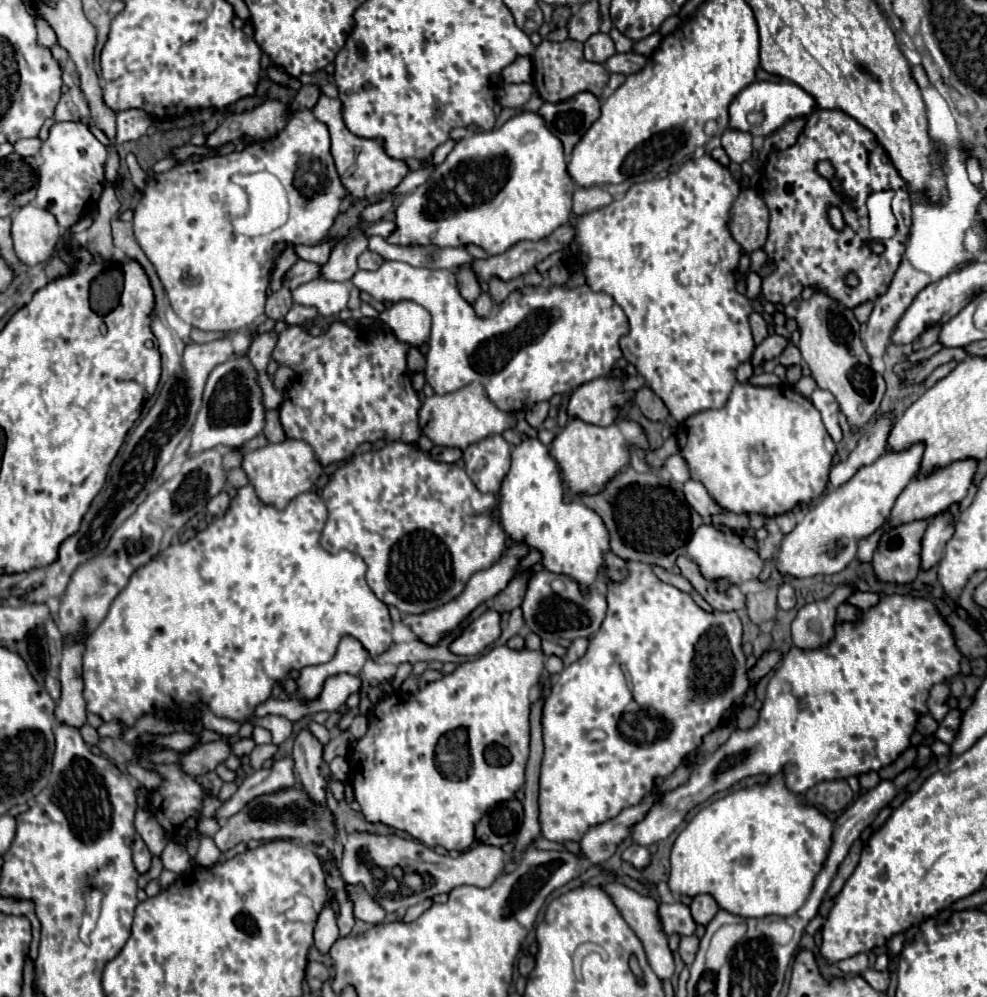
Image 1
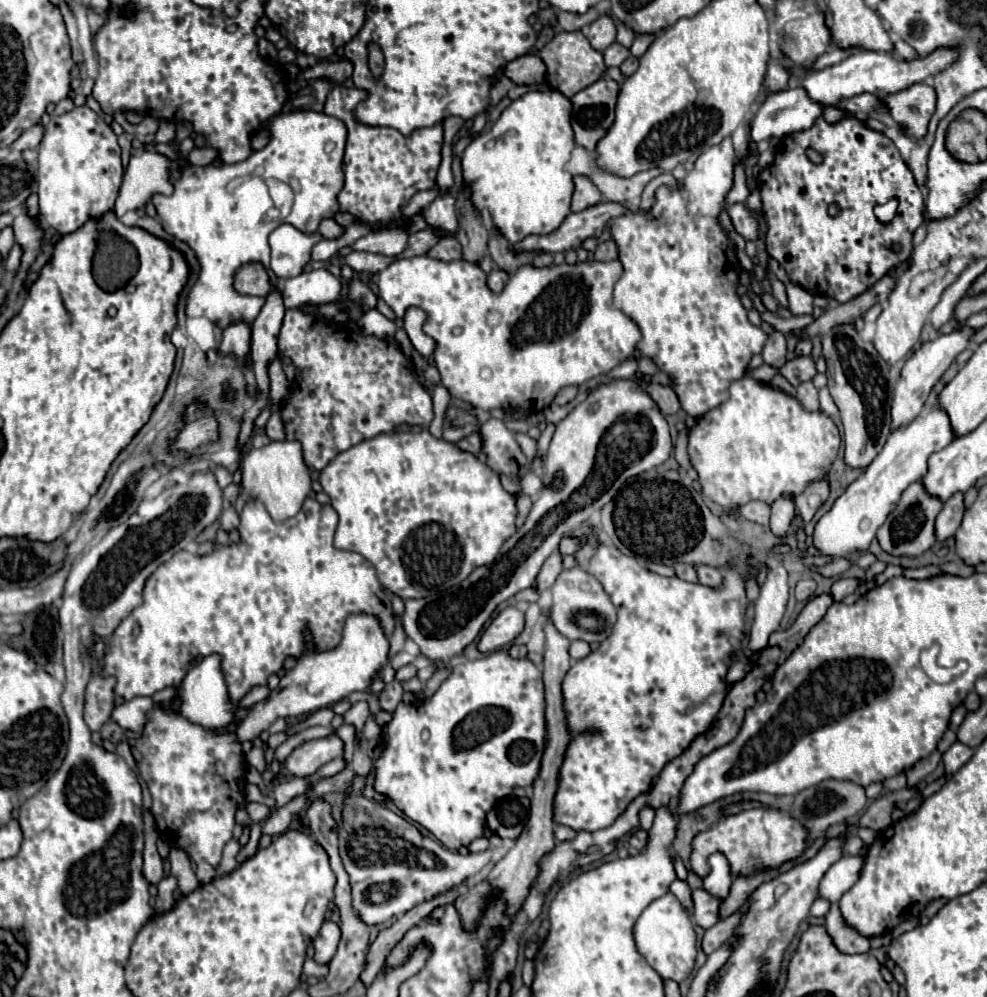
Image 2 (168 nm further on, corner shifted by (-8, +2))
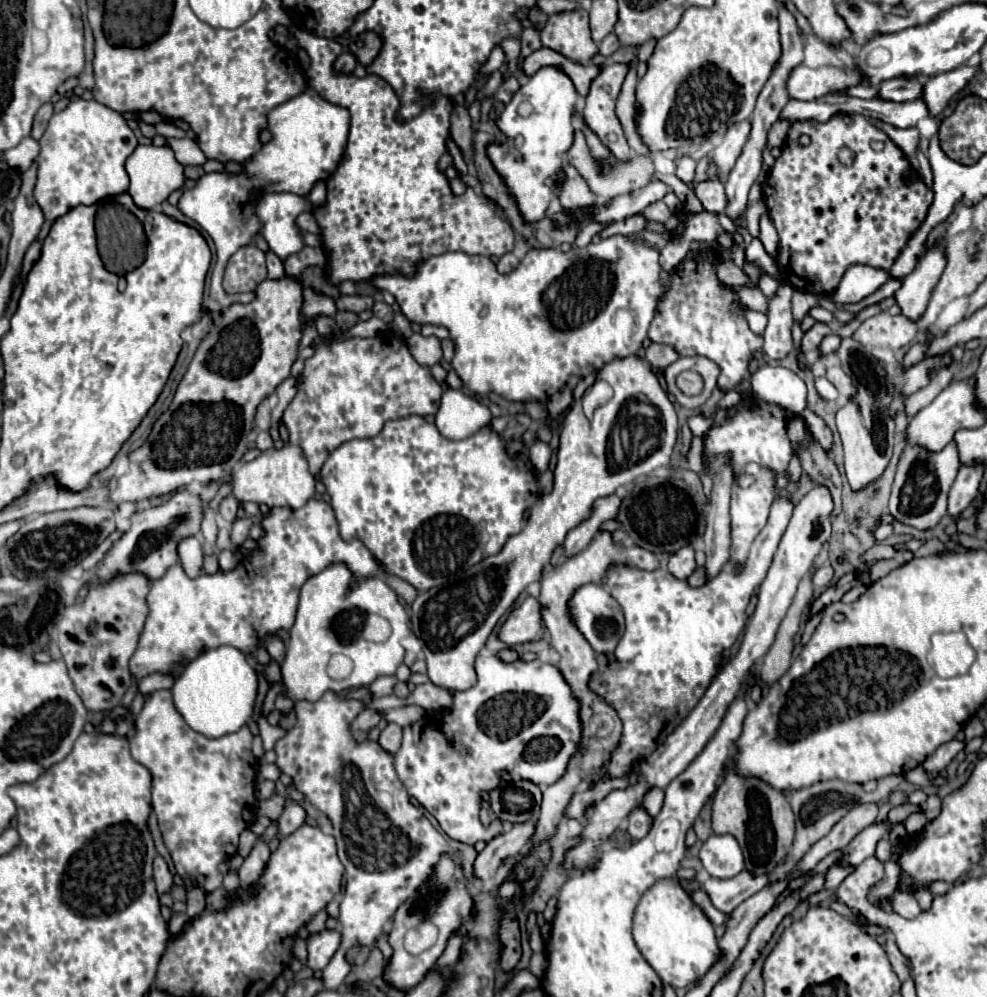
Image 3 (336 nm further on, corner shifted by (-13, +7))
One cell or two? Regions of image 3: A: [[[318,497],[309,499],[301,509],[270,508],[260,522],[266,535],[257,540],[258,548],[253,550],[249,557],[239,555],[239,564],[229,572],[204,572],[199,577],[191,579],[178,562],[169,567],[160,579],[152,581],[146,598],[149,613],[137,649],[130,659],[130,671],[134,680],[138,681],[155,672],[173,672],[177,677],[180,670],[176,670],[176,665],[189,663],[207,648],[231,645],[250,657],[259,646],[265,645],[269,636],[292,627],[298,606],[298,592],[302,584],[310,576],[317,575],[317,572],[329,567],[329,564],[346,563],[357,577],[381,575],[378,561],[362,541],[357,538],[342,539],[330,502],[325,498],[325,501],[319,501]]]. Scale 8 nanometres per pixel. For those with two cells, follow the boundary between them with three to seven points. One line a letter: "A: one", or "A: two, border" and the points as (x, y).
A: one

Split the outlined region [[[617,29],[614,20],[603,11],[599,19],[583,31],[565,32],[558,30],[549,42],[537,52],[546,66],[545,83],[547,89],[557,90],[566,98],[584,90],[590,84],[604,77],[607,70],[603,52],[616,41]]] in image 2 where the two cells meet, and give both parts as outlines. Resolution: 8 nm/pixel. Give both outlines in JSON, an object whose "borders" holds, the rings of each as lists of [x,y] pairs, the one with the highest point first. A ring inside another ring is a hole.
{"borders":[[[[603,11],[599,19],[583,29],[583,33],[590,41],[592,48],[600,53],[603,53],[610,44],[617,42],[617,29],[614,20]]],[[[558,30],[556,35],[537,54],[546,66],[545,88],[557,90],[569,99],[580,90],[584,90],[590,84],[602,79],[607,70],[603,53],[592,48],[583,31]]]]}

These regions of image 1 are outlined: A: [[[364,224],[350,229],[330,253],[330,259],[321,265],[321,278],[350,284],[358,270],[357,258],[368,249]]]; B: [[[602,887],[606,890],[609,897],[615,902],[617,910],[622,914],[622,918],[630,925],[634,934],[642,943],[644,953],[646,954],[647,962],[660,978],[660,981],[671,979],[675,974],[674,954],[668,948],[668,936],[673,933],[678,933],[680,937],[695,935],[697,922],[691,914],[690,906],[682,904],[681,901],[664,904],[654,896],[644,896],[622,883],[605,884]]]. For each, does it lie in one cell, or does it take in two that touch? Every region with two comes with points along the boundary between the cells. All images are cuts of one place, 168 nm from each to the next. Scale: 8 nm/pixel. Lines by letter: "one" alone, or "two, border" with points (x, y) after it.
A: one
B: two, border (661, 904), (658, 907), (659, 918), (663, 930), (668, 935)

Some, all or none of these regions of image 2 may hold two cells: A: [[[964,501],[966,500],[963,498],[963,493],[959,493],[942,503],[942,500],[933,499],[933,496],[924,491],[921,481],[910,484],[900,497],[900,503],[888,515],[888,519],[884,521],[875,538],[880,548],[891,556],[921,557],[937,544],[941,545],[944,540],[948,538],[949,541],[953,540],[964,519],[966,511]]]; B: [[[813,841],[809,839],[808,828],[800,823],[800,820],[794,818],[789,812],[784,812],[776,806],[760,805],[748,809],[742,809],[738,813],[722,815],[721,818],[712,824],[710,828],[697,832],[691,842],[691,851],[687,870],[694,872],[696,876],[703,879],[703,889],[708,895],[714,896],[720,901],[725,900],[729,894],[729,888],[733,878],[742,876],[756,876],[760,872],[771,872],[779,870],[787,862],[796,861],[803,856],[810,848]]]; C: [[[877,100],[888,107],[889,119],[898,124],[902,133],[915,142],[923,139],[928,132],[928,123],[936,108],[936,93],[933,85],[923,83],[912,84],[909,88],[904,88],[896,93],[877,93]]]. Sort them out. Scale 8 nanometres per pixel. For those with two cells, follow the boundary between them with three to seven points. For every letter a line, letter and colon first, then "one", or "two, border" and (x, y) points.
A: two, border (943, 503), (934, 521), (934, 535), (938, 543)
B: two, border (702, 878), (709, 872), (707, 860), (718, 851), (727, 861), (732, 879)
C: one

